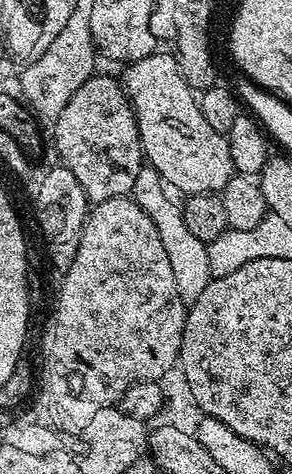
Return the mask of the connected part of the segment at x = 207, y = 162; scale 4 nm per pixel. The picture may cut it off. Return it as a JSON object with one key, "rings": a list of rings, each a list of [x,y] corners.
{"rings":[[[156,52],[149,58],[128,63],[124,70],[125,95],[133,104],[141,149],[148,165],[161,175],[162,182],[174,191],[182,190],[185,196],[221,191],[235,173],[228,137],[215,132],[203,120],[198,95],[187,84],[176,57],[172,53]]]}

